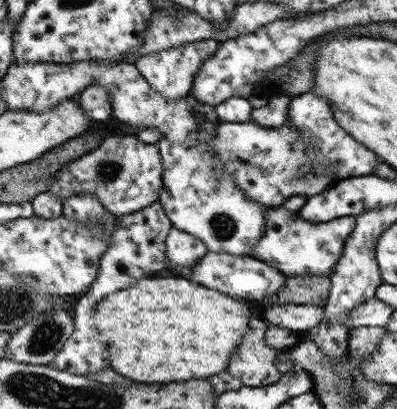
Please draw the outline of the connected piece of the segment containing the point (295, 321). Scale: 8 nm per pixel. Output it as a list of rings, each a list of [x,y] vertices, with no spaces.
[[[318,303],[268,305],[263,319],[269,321],[270,326],[303,333],[316,329],[317,325],[323,321],[323,306]]]

